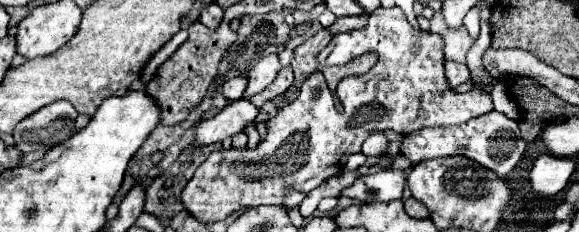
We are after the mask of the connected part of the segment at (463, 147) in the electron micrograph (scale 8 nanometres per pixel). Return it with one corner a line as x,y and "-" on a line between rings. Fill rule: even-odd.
488,112
484,116
472,118
458,126
444,126
444,128
422,128
408,136
404,136
404,142
400,146
400,152
408,156
414,164
428,160
428,158
442,158
442,156
466,156
482,164
484,168
494,170
498,176
506,176
524,156
526,144
520,138
518,122
504,116
502,112

